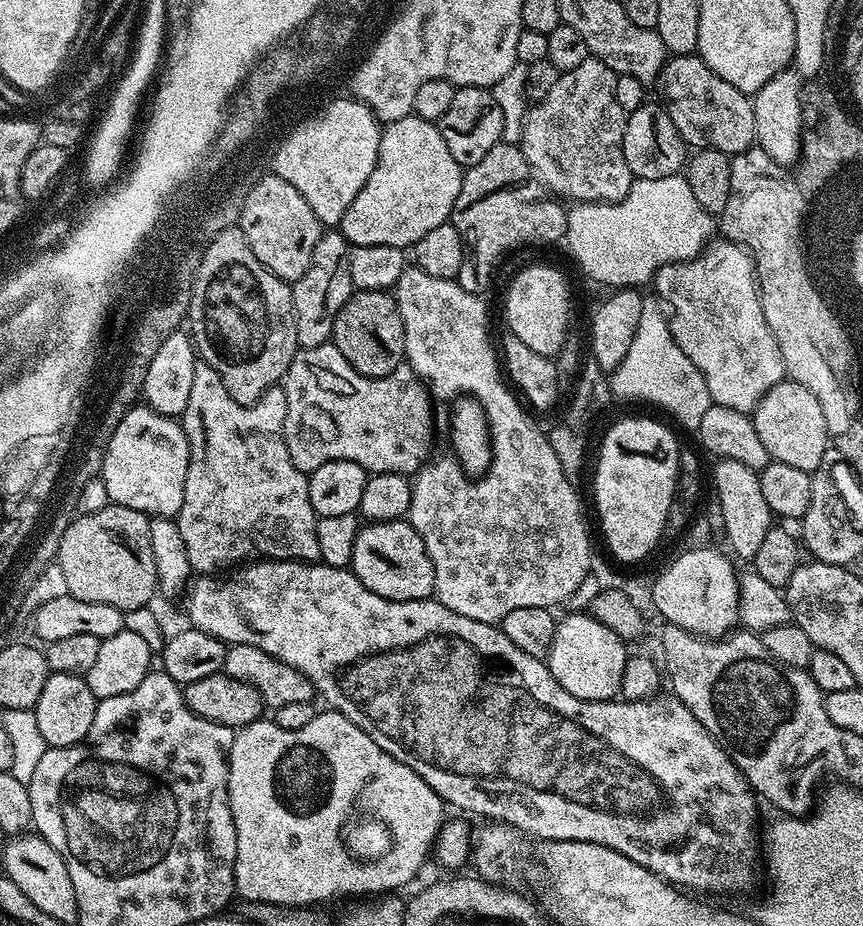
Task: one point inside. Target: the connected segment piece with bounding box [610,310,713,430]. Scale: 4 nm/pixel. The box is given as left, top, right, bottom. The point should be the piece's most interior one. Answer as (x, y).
(655, 371)

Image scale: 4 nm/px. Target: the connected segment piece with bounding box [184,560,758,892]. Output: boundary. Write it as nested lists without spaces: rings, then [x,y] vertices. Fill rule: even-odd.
[[[257,560],[237,567],[232,574],[229,580],[216,580],[220,578],[204,574],[187,585],[188,597],[184,600],[187,623],[210,634],[226,646],[258,646],[286,666],[297,668],[310,681],[315,695],[324,696],[328,703],[325,705],[331,711],[340,712],[350,718],[350,722],[370,734],[370,738],[374,738],[374,742],[378,742],[378,746],[382,746],[386,754],[410,766],[414,774],[421,776],[439,794],[445,805],[452,807],[453,804],[464,812],[473,812],[474,815],[484,816],[480,818],[487,818],[492,822],[511,824],[529,837],[537,836],[537,841],[540,842],[577,840],[601,844],[610,850],[618,850],[618,854],[649,868],[660,879],[672,884],[680,882],[704,892],[714,891],[720,883],[732,892],[743,890],[752,851],[758,848],[757,841],[756,844],[752,841],[758,836],[757,797],[746,778],[728,757],[724,745],[719,744],[708,733],[706,726],[702,726],[702,722],[698,722],[698,718],[690,714],[690,710],[686,710],[686,706],[677,696],[657,694],[651,700],[574,698],[574,694],[570,694],[556,681],[544,660],[530,658],[530,654],[518,650],[518,646],[514,646],[514,642],[510,642],[510,638],[506,638],[506,634],[497,625],[466,618],[466,614],[454,614],[454,610],[442,606],[435,598],[387,600],[366,590],[366,586],[362,586],[362,582],[358,582],[356,575],[348,568],[332,568],[323,562],[306,564],[298,560]]]

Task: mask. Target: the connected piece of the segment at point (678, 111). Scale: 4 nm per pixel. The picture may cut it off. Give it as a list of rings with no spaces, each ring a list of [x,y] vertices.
[[[699,54],[672,56],[665,60],[658,88],[664,91],[662,100],[670,114],[670,122],[678,126],[678,134],[682,134],[689,149],[713,148],[731,158],[756,144],[749,93],[738,90],[738,86],[730,86],[726,78],[718,78]]]

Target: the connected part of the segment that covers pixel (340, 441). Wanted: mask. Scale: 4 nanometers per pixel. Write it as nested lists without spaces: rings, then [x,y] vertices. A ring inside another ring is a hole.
[[[329,342],[297,350],[282,387],[286,394],[284,441],[294,466],[306,474],[326,462],[345,460],[356,462],[369,474],[393,472],[411,477],[433,455],[434,400],[407,366],[395,368],[388,376],[363,376]]]

